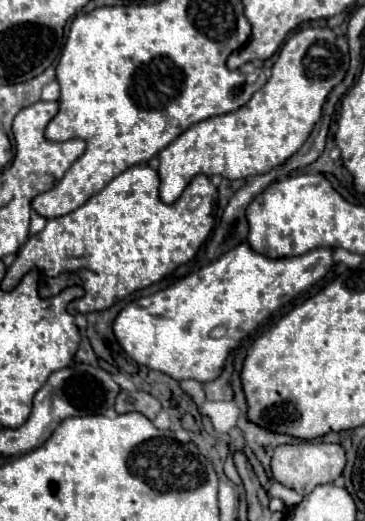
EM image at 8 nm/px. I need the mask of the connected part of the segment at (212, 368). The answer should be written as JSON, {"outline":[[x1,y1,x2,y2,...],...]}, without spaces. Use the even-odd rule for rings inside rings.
{"outline":[[240,244,238,248,234,248,234,252,226,252,222,260,216,260,214,264,200,268,198,272,176,282,174,286,128,304,114,320,114,334,124,352,138,364,144,364,152,370,160,370,172,376,174,380,192,378,198,382,210,382,222,374,224,362,228,360,230,352,240,344,242,338,256,330,258,324,266,320,274,310,292,302,300,292,322,280,330,268,332,268,330,248,316,248,302,256,274,260,254,252,248,244]]}

